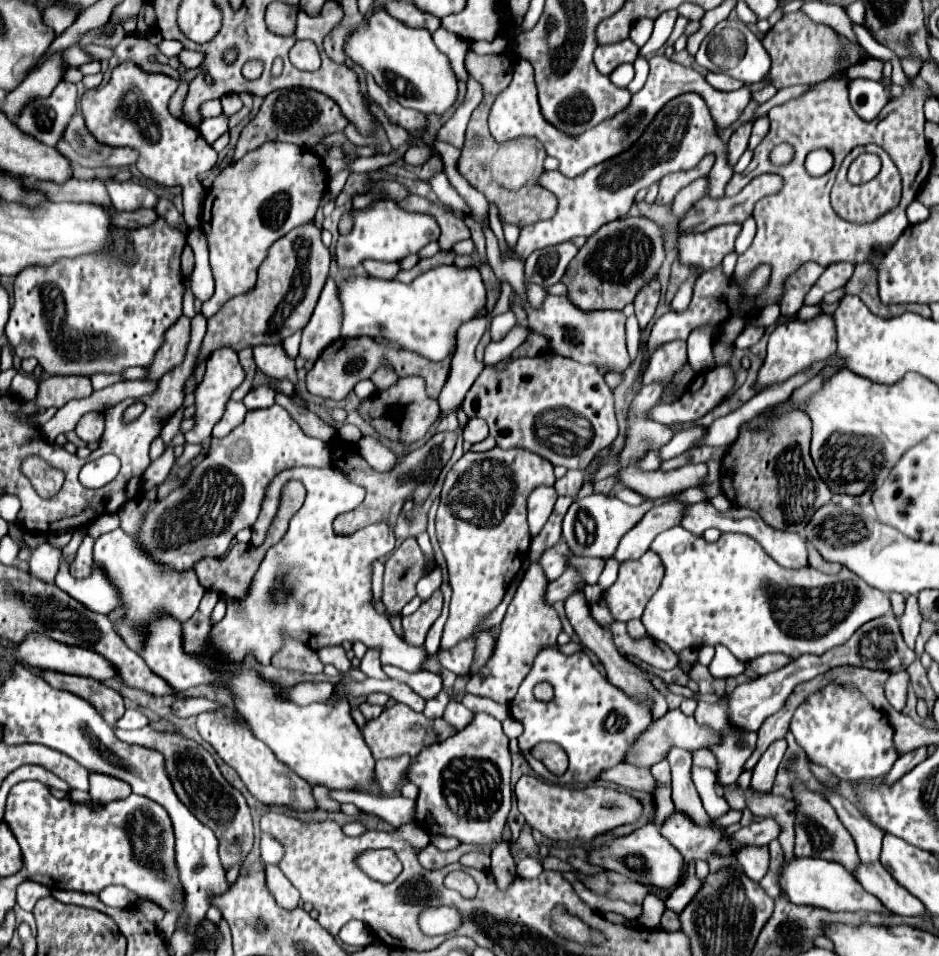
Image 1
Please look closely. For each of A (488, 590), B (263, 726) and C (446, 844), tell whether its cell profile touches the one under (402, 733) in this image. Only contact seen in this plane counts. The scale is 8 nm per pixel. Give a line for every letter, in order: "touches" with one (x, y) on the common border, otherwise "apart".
A: apart
B: touches (367, 745)
C: apart

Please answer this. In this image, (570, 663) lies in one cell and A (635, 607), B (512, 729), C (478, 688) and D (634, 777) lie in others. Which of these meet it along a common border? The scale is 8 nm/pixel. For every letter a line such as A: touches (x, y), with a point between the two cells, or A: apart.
A: apart
B: touches (520, 723)
C: touches (530, 670)
D: touches (608, 768)

